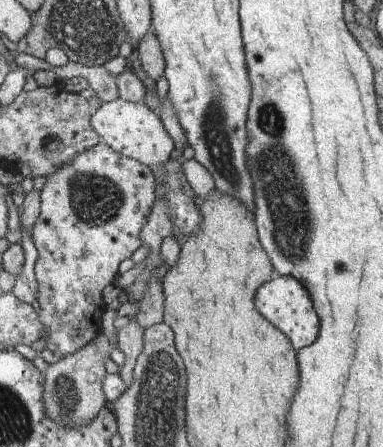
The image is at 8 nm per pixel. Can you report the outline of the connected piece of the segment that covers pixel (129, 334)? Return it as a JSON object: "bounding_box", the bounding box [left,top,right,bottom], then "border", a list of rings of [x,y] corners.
{"bounding_box":[118,320,144,387],"border":[[[135,320],[119,330],[118,348],[125,355],[125,361],[120,367],[119,377],[123,379],[123,383],[127,387],[133,381],[133,369],[135,367],[137,357],[143,351],[144,329],[139,327]]]}

